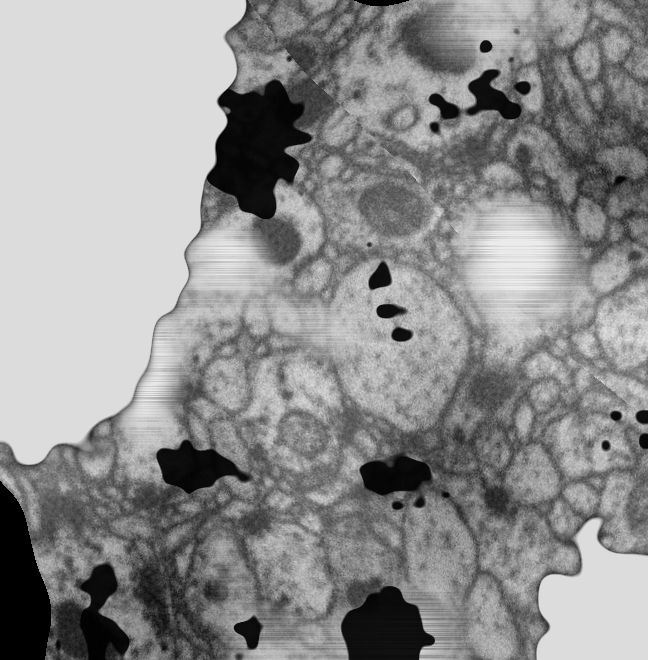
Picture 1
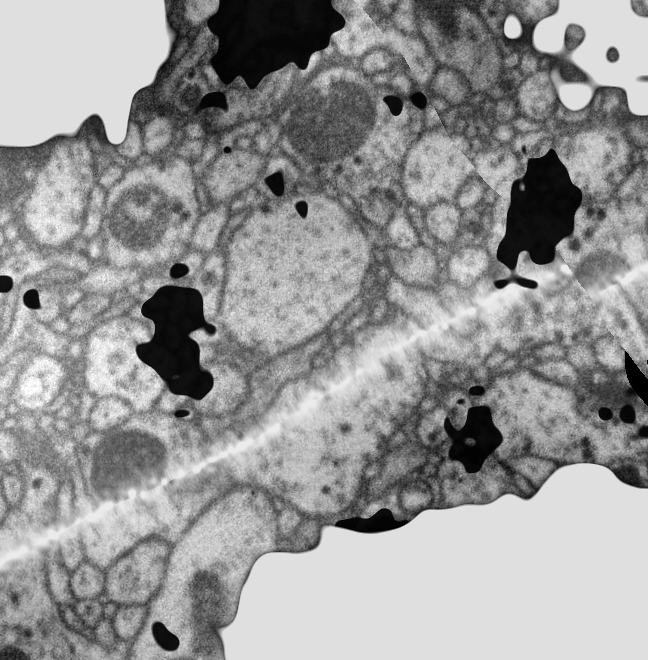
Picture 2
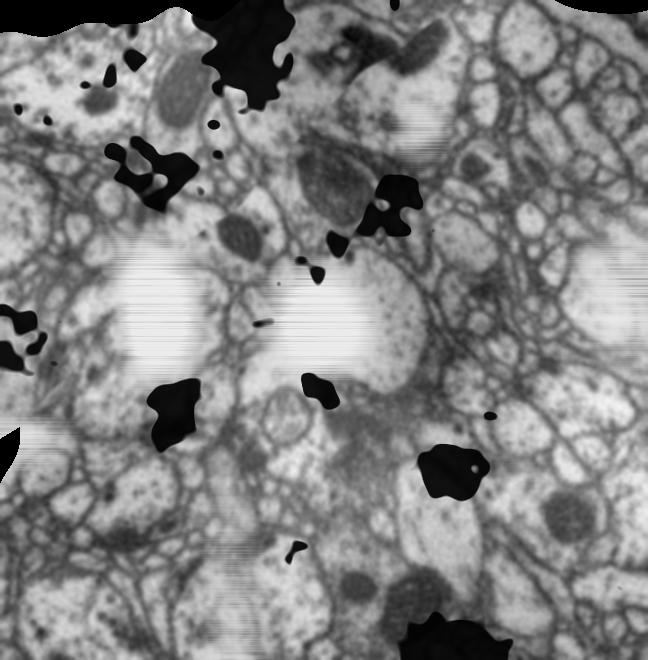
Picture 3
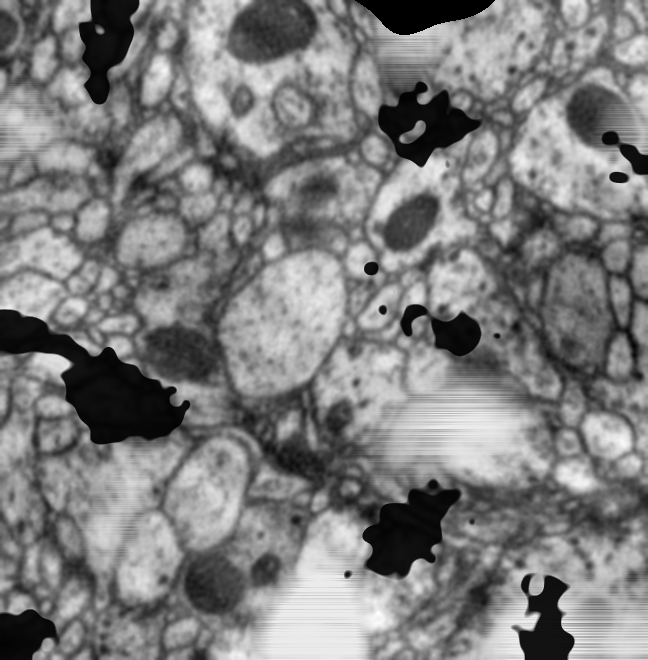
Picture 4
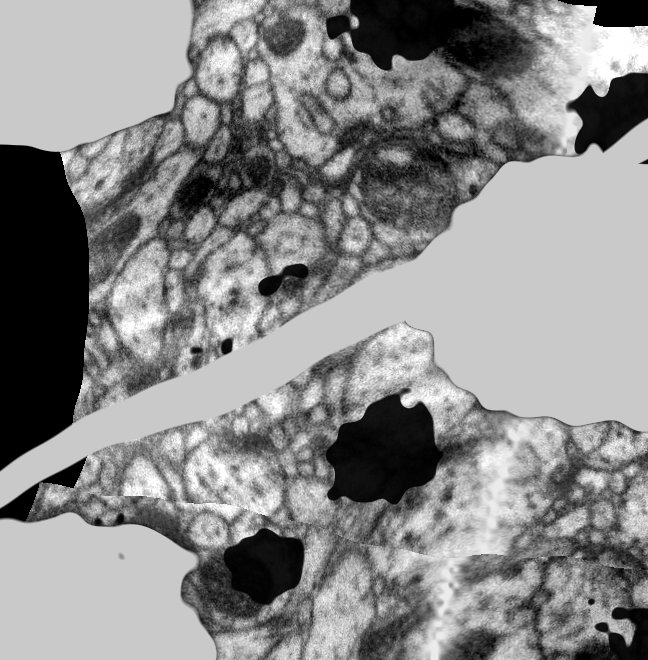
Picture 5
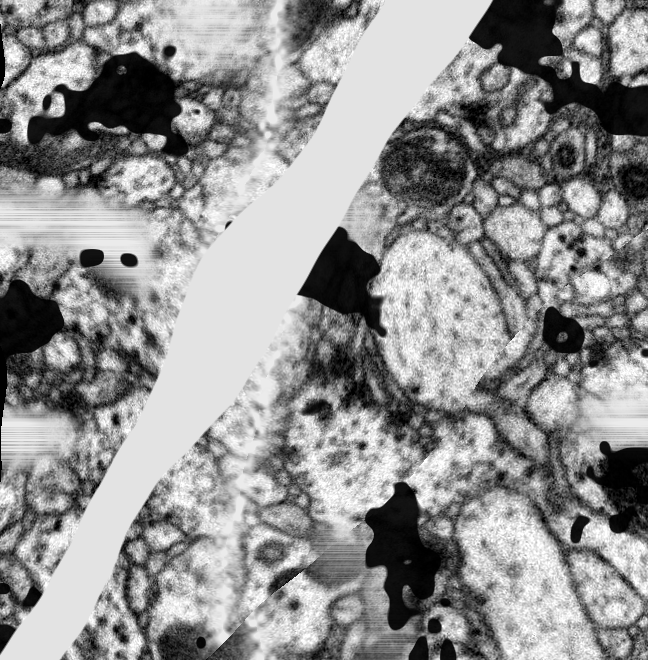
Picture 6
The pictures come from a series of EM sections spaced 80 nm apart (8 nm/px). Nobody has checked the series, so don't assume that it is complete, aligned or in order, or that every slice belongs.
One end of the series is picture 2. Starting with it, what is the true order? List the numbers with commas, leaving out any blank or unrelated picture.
2, 6, 5, 3, 1, 4

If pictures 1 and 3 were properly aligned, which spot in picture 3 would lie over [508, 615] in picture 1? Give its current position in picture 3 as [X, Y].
[522, 576]

